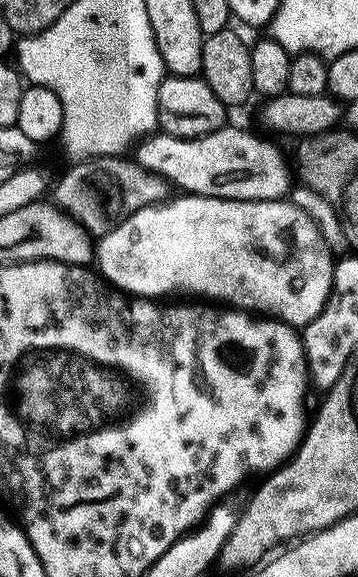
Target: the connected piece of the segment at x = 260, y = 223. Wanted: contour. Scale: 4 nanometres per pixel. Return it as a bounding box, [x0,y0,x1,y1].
[94,194,334,329]

